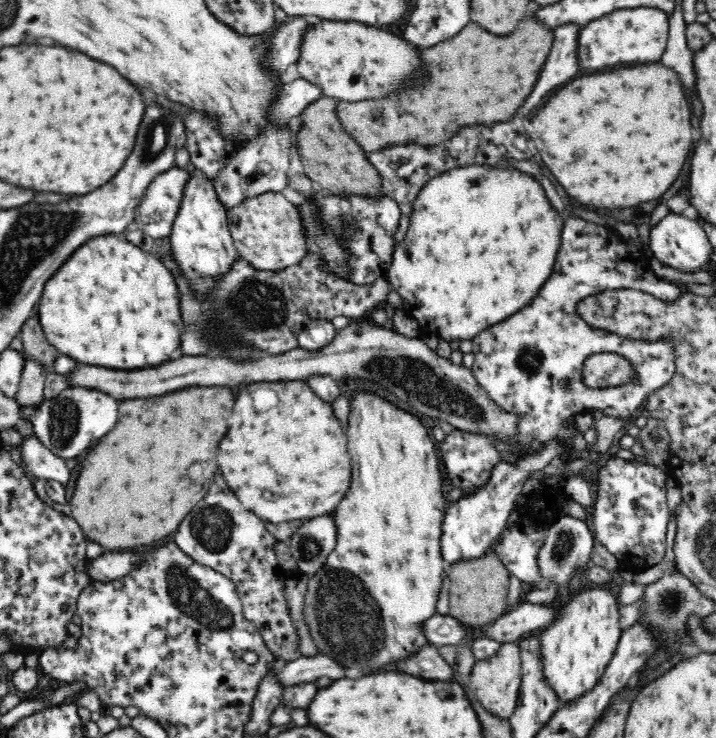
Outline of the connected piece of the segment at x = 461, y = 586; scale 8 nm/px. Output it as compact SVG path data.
M494 548L486 550L480 558L464 558L447 564L446 574L450 579L449 615L471 628L480 628L494 622L509 609L508 586L511 575Z

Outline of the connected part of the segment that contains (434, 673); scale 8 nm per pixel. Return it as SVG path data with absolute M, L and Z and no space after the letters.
M424 645L418 652L410 654L408 658L402 658L396 662L396 668L400 668L406 674L414 674L416 678L430 678L430 680L444 680L454 682L452 666L438 654L438 649L432 645Z

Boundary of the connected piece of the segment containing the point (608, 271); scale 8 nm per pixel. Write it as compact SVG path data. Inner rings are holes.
M568 218L561 232L561 247L552 274L537 292L537 296L532 298L528 306L518 310L518 314L512 314L503 322L482 330L482 333L472 340L474 364L470 370L474 377L502 410L518 415L517 427L520 437L516 440L516 450L518 447L531 444L531 447L525 450L525 453L530 453L540 450L540 446L553 439L572 441L576 430L562 427L562 424L566 424L566 420L572 420L577 414L600 410L604 414L626 419L643 407L646 396L652 390L660 389L672 379L675 372L672 342L649 344L642 340L624 339L618 334L614 335L610 331L588 325L578 315L577 306L584 298L604 291L632 289L652 294L662 301L674 301L674 298L678 298L678 294L682 294L684 288L678 283L658 277L645 263L645 259L646 255L641 249L621 239L621 235L617 236L607 226L592 224L582 218ZM598 353L620 354L632 362L636 371L632 384L603 389L586 386L583 381L584 362L592 354Z

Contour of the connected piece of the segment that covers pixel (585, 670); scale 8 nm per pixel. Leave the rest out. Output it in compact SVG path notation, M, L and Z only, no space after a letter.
M608 586L583 589L558 610L554 622L542 631L541 655L545 677L563 704L592 690L606 670L623 633L619 609L614 589Z

